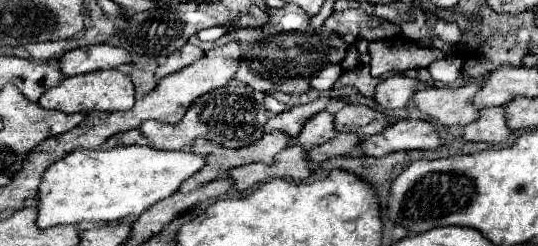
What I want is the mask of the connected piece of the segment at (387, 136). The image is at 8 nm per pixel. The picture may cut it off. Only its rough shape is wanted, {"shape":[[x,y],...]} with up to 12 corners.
{"shape":[[400,119],[362,137],[364,155],[436,149],[440,135],[428,121]]}

